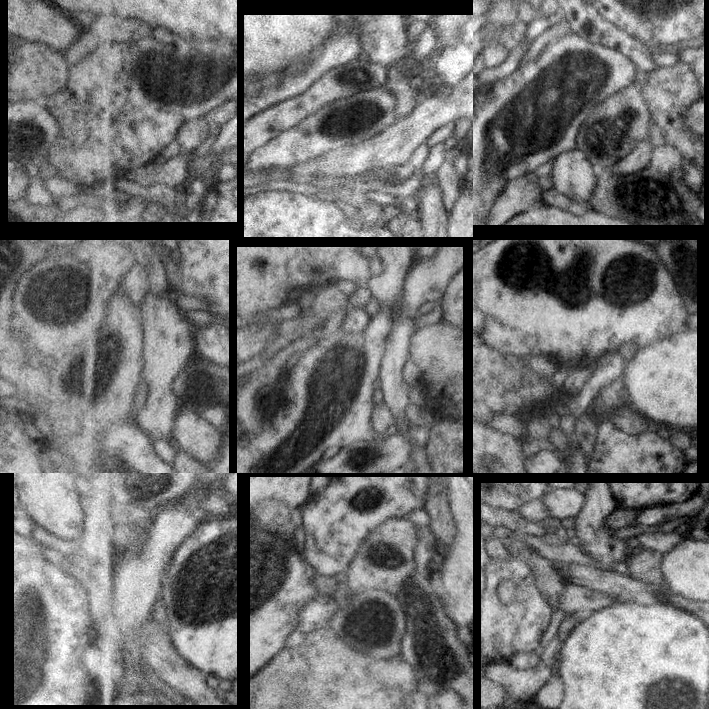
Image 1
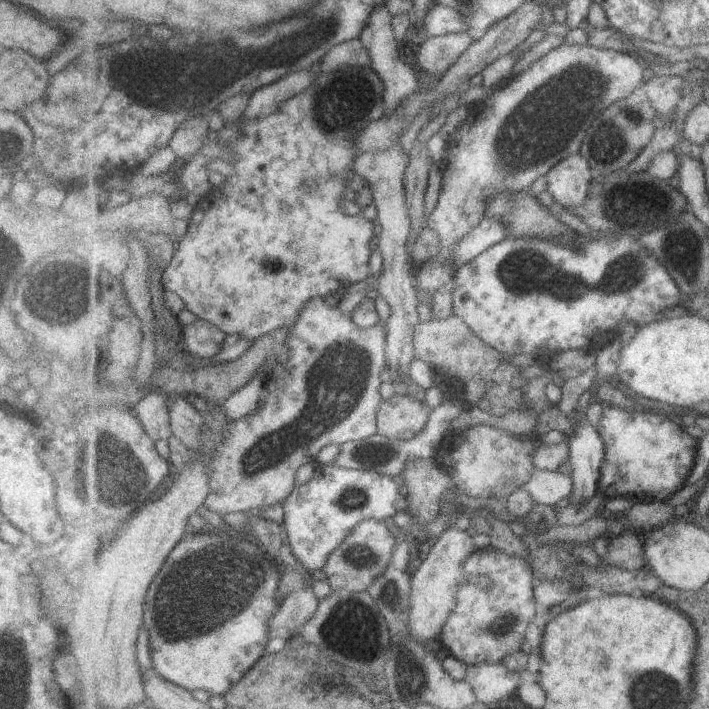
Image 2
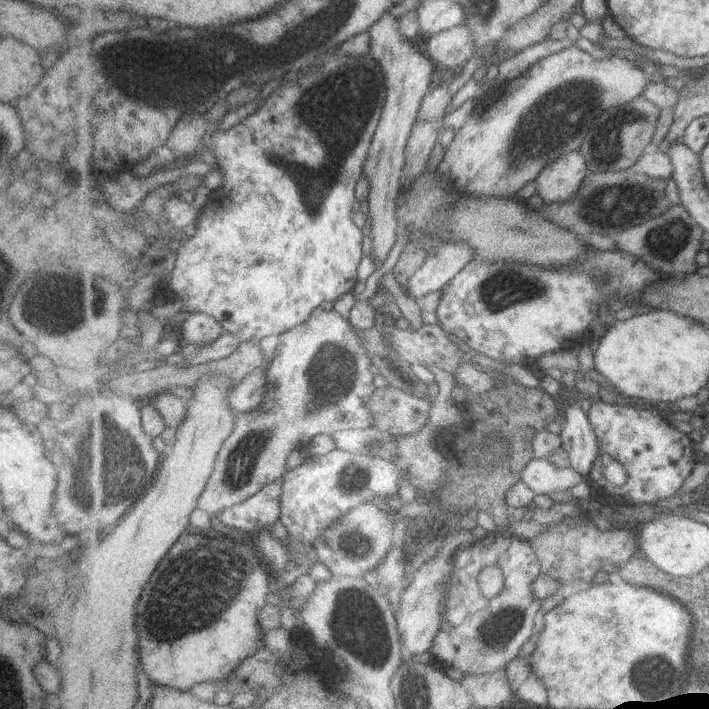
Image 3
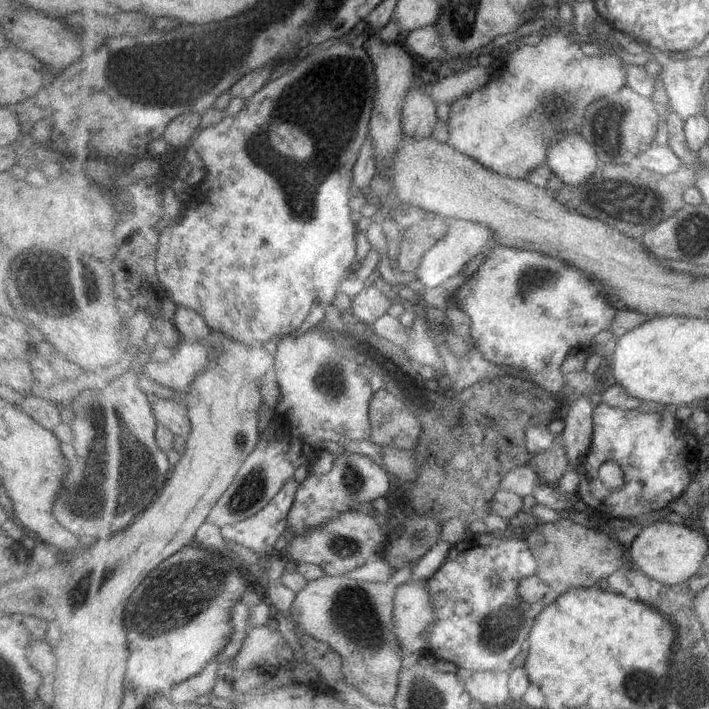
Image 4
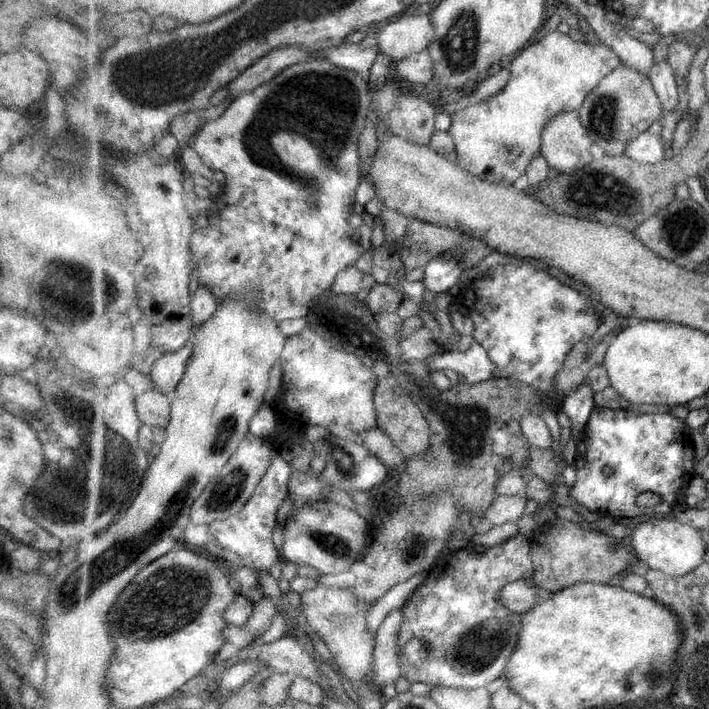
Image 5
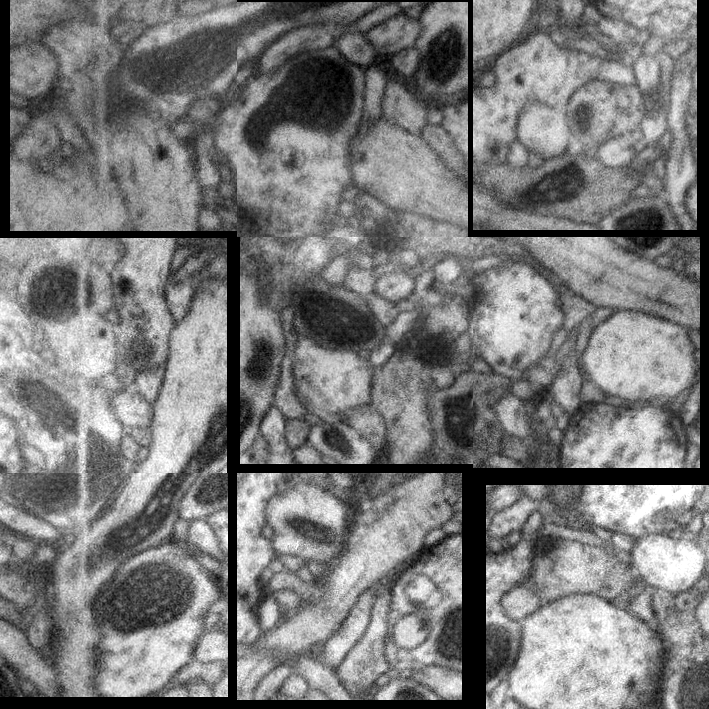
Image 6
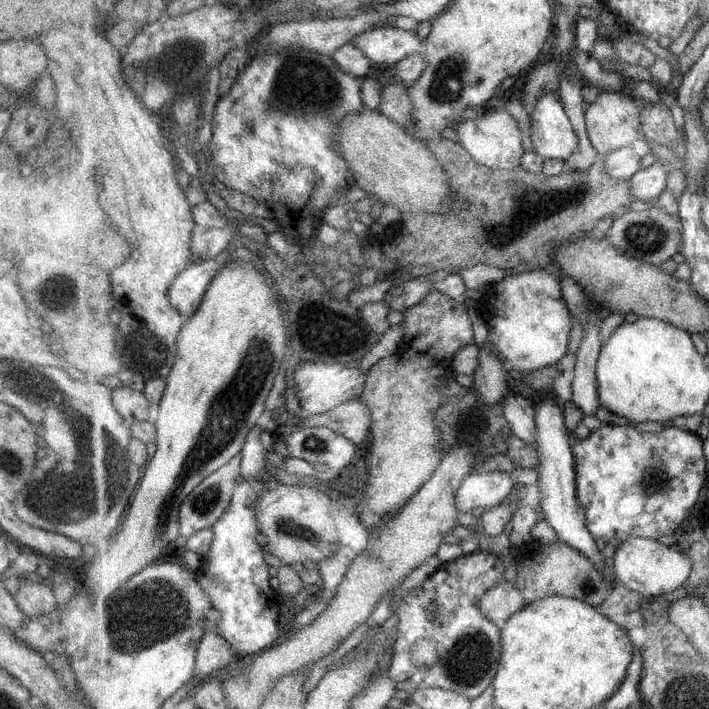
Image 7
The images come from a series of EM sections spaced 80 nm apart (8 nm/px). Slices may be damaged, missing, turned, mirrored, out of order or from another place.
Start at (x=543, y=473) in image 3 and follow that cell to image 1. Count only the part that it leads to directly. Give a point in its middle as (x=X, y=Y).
(x=565, y=504)

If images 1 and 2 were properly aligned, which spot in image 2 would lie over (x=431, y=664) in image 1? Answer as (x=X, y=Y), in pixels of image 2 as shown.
(x=409, y=669)

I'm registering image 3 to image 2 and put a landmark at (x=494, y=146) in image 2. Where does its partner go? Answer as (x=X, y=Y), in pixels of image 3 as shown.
(x=493, y=149)

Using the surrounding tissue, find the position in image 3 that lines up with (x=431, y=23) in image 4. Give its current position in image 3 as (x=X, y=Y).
(x=445, y=31)

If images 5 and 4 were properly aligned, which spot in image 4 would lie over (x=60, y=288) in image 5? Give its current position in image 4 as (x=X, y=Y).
(x=38, y=277)

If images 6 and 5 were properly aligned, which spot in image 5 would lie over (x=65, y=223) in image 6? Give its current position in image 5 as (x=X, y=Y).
(x=59, y=229)

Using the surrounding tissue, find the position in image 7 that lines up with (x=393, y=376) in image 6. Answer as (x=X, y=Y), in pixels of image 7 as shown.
(x=389, y=382)

